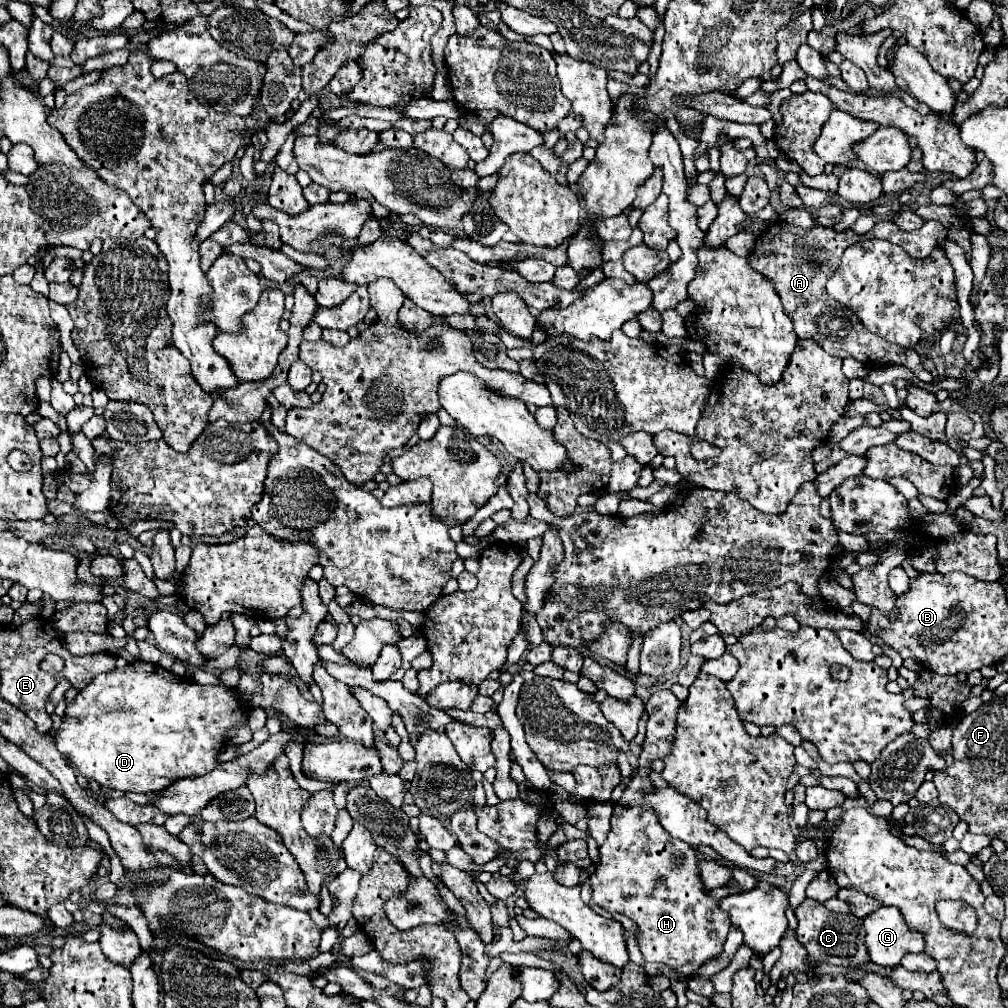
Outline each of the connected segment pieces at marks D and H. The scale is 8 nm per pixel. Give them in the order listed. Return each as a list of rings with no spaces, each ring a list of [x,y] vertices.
[[[136,660],[132,664],[126,664],[124,668],[114,668],[110,672],[104,672],[104,674],[98,674],[94,676],[94,680],[82,688],[74,702],[66,706],[66,712],[62,716],[62,724],[60,728],[50,736],[58,748],[58,752],[68,758],[72,762],[72,766],[88,780],[96,780],[100,786],[108,788],[108,790],[122,790],[122,792],[152,792],[152,790],[164,790],[172,784],[172,780],[178,780],[178,778],[188,778],[188,776],[204,776],[206,772],[214,770],[218,766],[218,760],[216,756],[220,754],[222,746],[224,746],[224,730],[228,730],[230,726],[238,724],[240,720],[246,720],[248,718],[248,708],[236,698],[234,692],[226,690],[224,686],[200,686],[196,684],[194,680],[190,678],[178,678],[174,676],[170,670],[164,670],[162,666],[158,664],[148,664],[148,662],[142,662],[142,660]]]
[[[662,690],[646,702],[648,724],[646,740],[640,752],[640,772],[628,784],[618,806],[614,806],[612,828],[600,846],[600,864],[590,874],[592,902],[606,912],[624,914],[638,926],[638,948],[644,962],[662,962],[680,976],[690,978],[702,964],[722,954],[722,946],[730,928],[730,916],[718,908],[718,900],[708,896],[698,876],[698,856],[694,848],[682,840],[674,840],[660,824],[650,808],[642,808],[642,798],[650,792],[650,762],[670,754],[676,714],[680,700]]]

